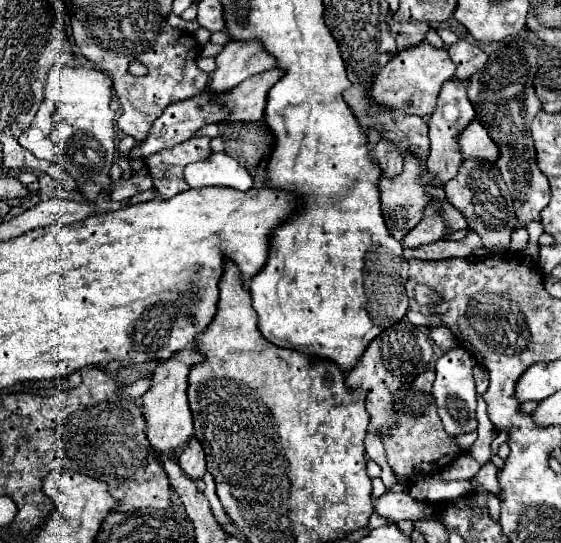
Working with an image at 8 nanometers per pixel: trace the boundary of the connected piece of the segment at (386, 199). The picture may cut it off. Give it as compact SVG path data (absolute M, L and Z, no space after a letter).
M404 155L404 169L400 175L396 175L396 179L380 179L382 215L386 219L390 233L398 241L402 241L404 235L408 235L408 231L412 231L412 227L416 227L416 223L422 219L424 209L432 201L432 197L428 195L430 185L434 185L432 173L428 169L422 169L422 175L420 175L420 159L416 159L412 155Z

